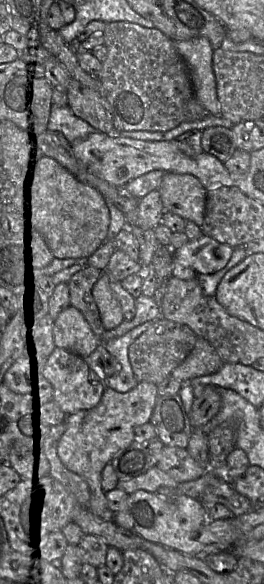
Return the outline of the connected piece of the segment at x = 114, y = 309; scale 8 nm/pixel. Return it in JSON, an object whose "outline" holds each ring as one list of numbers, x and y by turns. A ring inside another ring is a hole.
{"outline":[[104,272,93,288,93,296,99,306,101,318,107,331,116,328,125,320,110,283,109,275]]}

